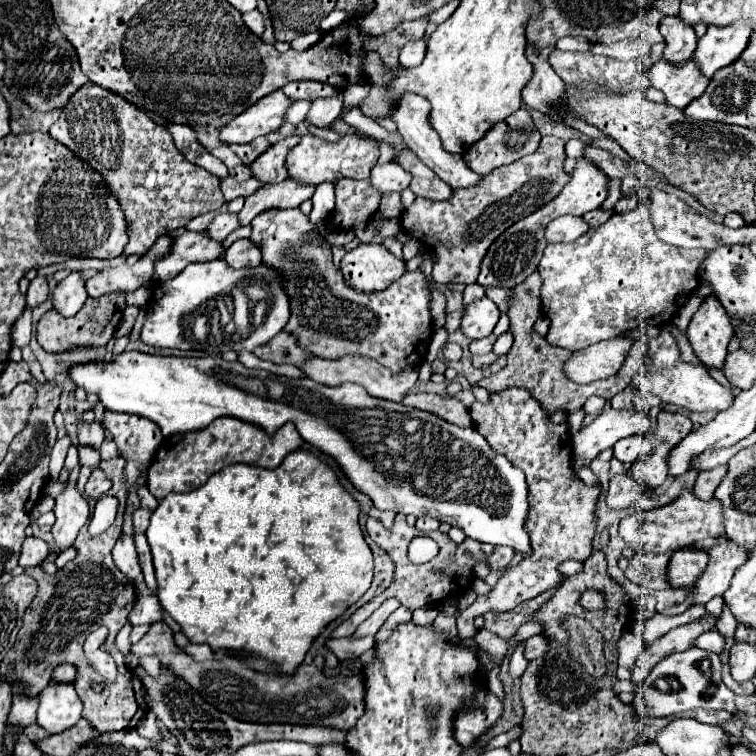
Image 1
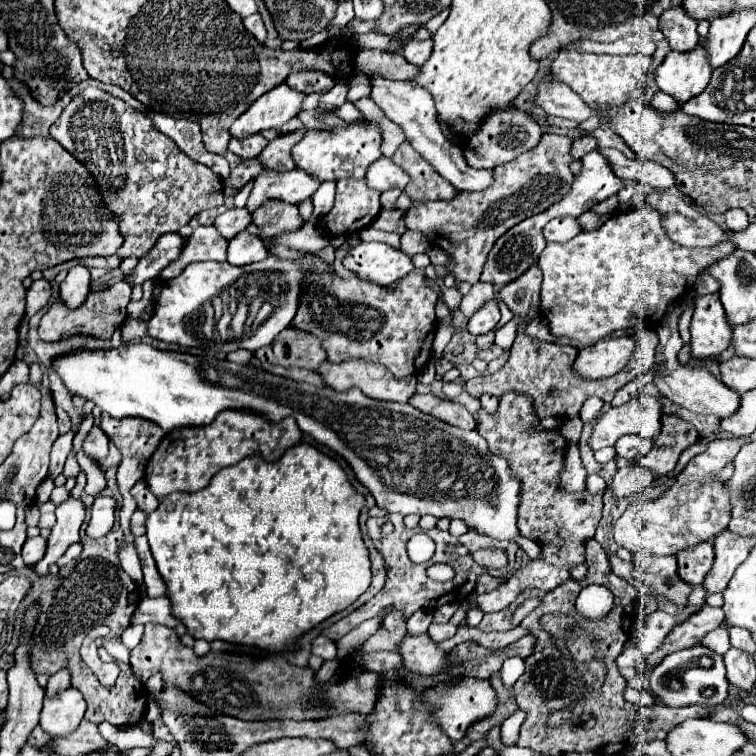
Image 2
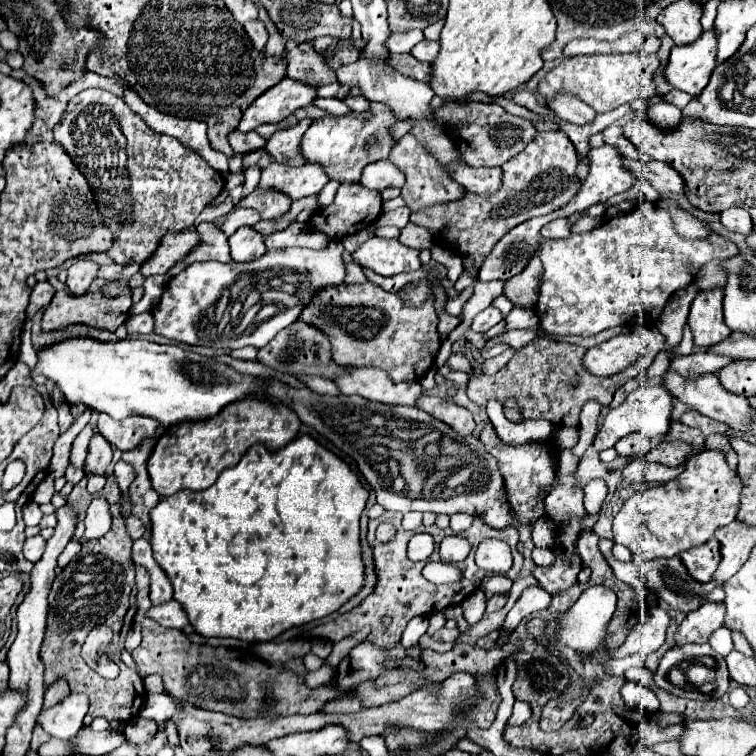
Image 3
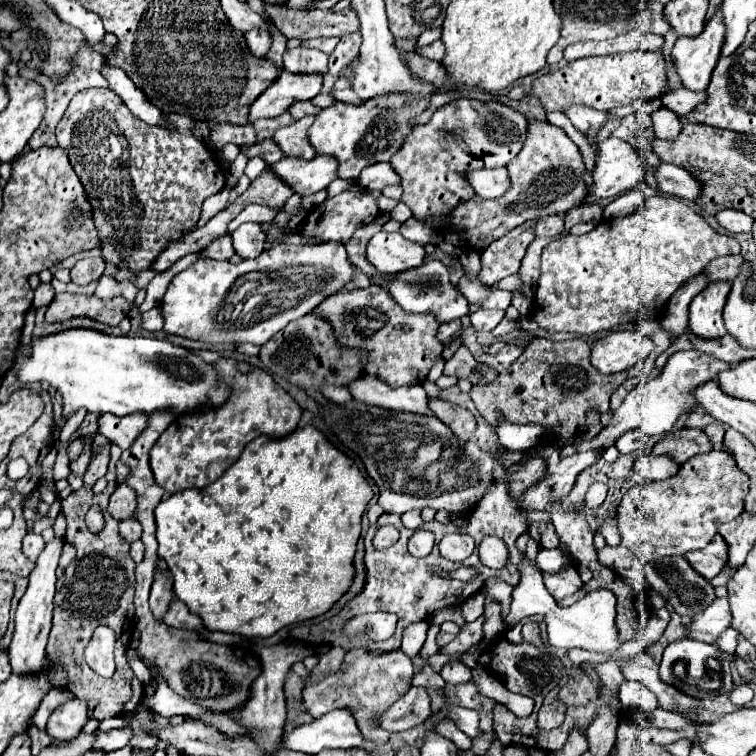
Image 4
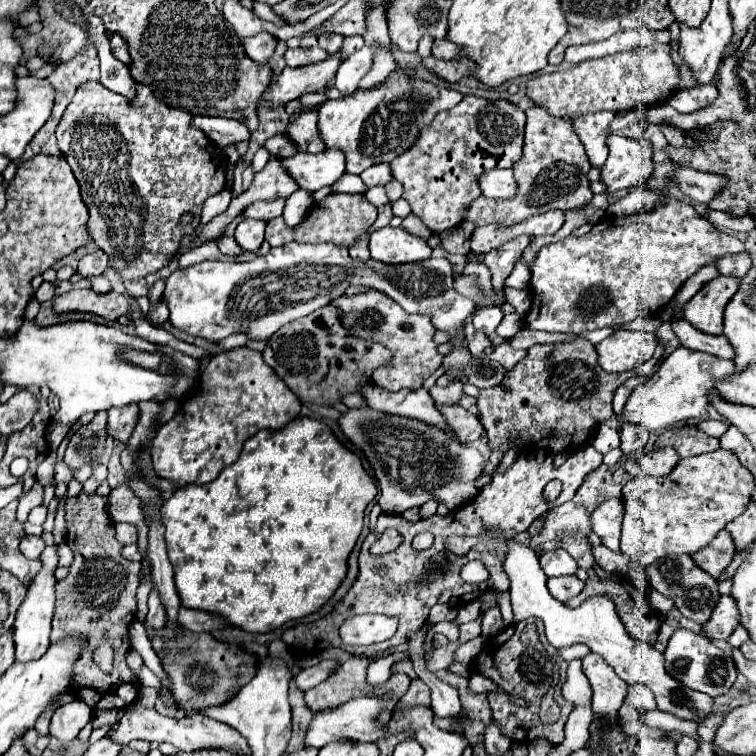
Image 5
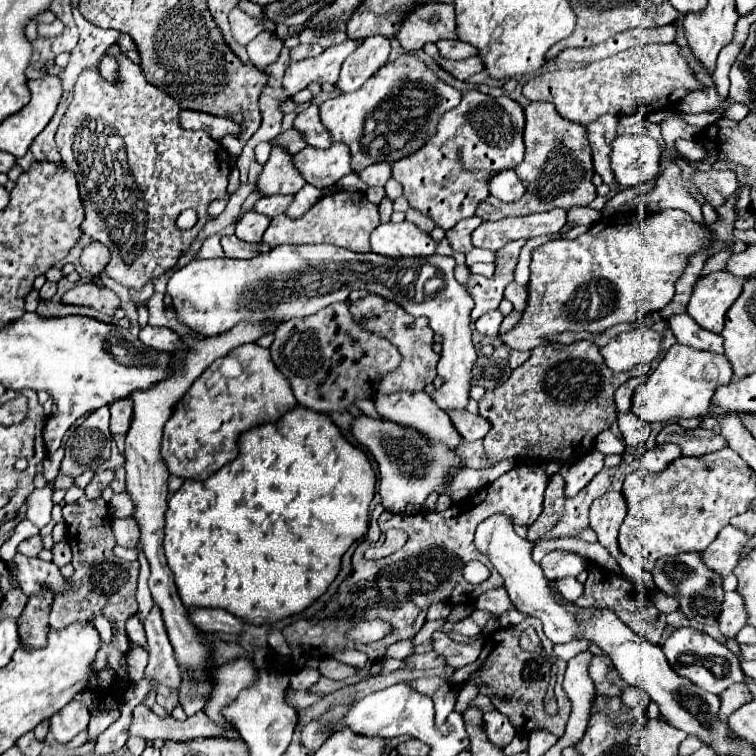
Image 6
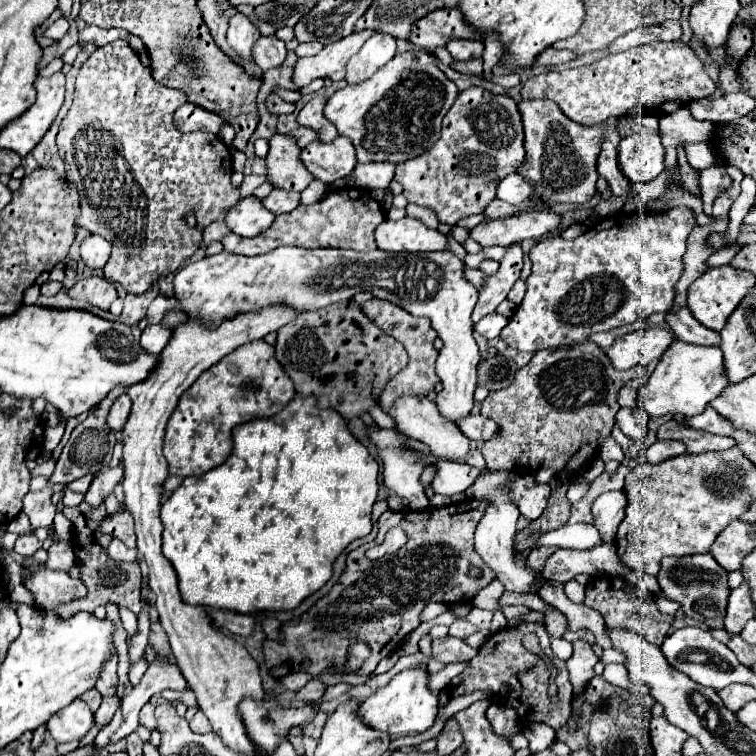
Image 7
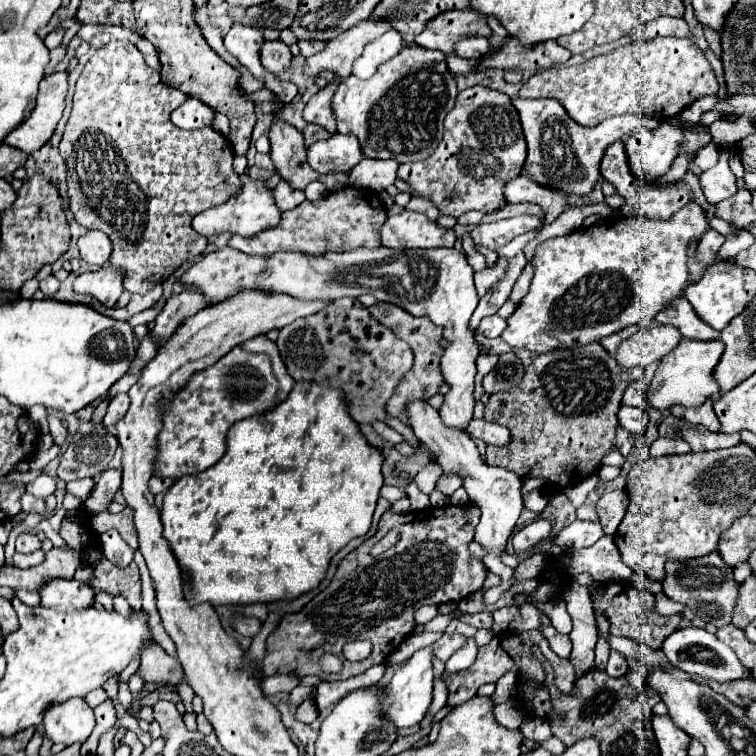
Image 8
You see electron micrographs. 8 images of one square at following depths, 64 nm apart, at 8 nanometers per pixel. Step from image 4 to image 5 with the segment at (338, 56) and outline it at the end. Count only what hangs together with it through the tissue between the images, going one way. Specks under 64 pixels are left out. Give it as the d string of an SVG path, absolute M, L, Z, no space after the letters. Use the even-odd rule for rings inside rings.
M346 36L343 44L339 48L338 52L341 53L342 61L346 60L354 52L360 50L364 46L364 39L362 36Z

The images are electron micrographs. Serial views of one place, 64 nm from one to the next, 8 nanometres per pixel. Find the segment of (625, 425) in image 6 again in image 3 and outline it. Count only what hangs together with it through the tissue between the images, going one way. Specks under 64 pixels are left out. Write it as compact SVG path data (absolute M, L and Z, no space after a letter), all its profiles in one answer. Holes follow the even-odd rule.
M632 434L632 436L624 436L620 442L616 442L616 452L618 456L628 456L628 458L642 458L650 452L650 442L646 436L640 434Z

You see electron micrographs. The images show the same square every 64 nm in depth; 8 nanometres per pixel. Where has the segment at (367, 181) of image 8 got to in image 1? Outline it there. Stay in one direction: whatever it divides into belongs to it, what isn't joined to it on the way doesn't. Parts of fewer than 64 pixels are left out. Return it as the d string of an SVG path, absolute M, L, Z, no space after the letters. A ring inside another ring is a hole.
M396 162L374 166L370 174L372 186L380 192L402 192L404 188L408 188L410 180L412 176L406 170L402 170Z

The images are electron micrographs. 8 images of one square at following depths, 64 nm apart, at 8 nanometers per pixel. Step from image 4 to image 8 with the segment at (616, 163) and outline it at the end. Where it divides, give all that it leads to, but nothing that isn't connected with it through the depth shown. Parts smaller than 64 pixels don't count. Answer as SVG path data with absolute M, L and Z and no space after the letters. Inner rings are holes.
M662 122L656 130L638 128L624 142L624 152L632 172L644 182L666 174L678 156L682 140L682 130L670 126L668 122Z

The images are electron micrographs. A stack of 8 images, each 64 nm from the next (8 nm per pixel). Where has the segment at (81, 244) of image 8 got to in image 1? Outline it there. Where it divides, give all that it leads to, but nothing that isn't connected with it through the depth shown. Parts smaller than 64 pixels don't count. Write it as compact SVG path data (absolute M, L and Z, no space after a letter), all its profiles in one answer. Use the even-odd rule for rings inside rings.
M72 272L62 282L58 282L58 286L52 290L52 300L54 300L52 308L58 314L70 318L82 308L86 298L88 298L88 294L84 292L82 276L78 272Z

